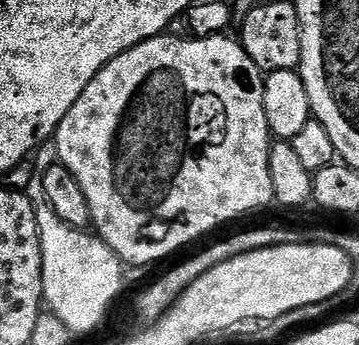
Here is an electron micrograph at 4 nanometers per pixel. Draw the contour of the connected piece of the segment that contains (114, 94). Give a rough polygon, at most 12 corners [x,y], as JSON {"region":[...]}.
{"region":[[159,35],[54,134],[150,265],[274,201],[263,71]]}

